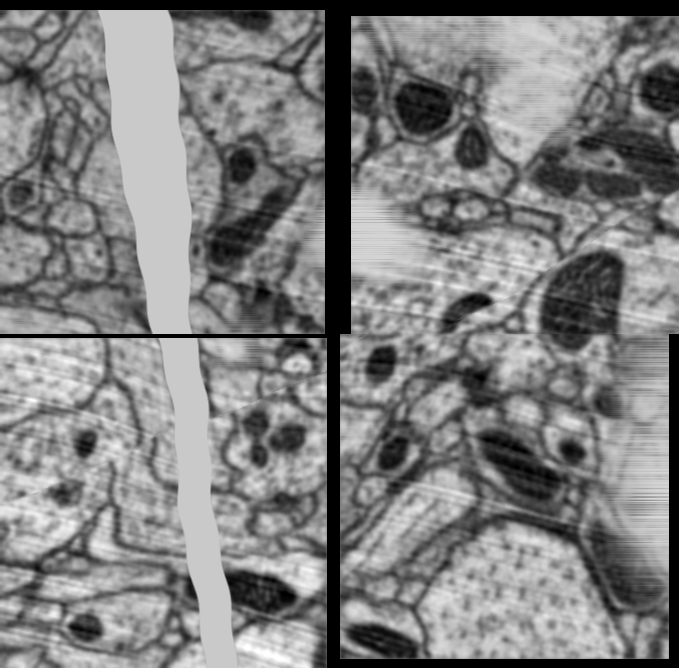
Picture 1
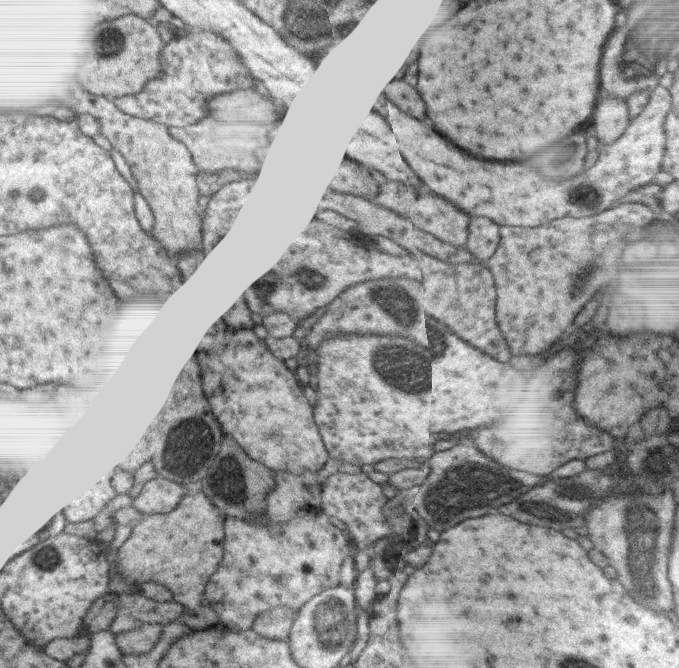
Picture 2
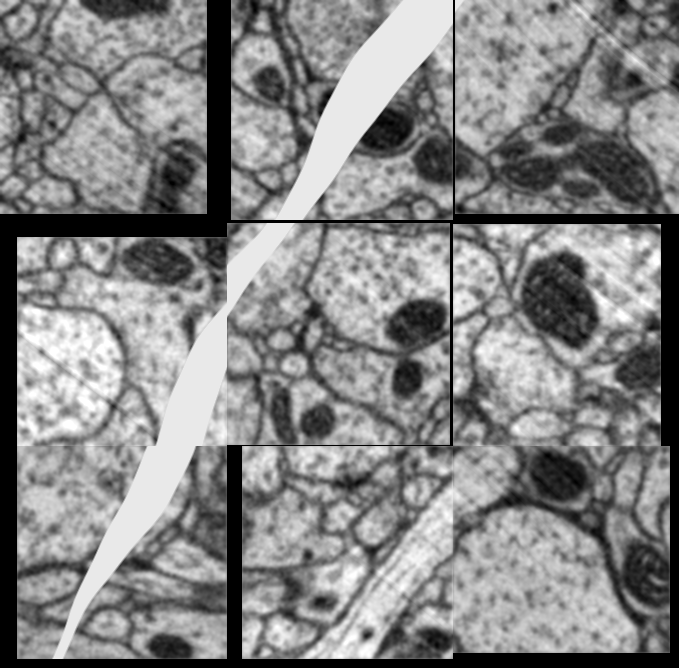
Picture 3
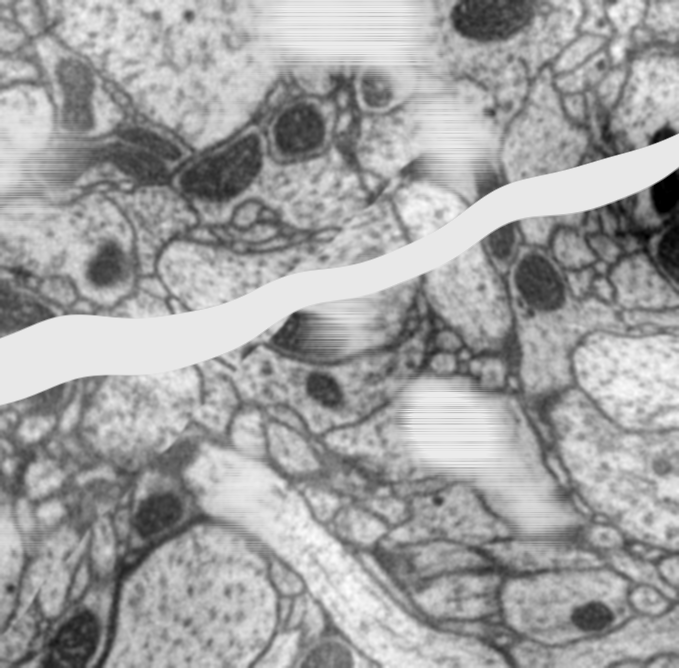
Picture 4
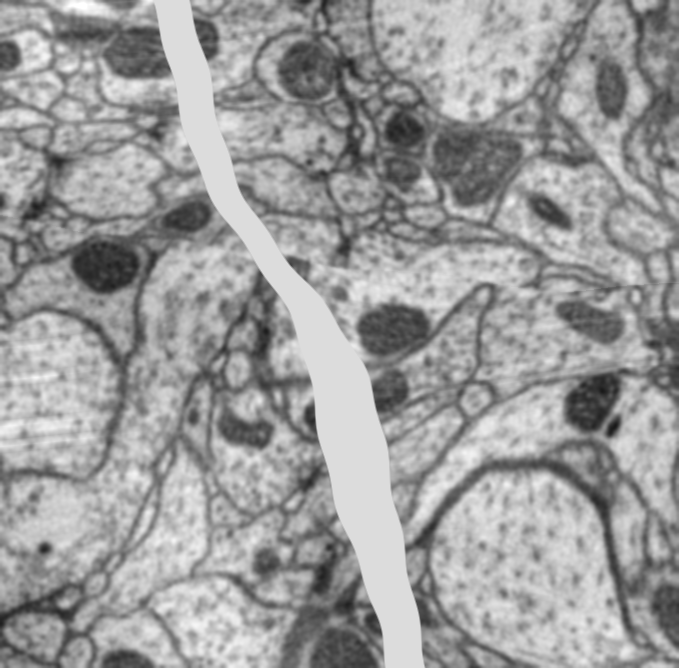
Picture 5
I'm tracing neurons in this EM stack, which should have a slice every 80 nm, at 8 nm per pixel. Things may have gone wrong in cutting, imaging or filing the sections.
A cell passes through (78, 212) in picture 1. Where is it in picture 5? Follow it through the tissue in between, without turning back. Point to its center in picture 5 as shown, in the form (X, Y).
(62, 237)

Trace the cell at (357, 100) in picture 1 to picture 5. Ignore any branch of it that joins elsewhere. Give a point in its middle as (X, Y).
(298, 73)

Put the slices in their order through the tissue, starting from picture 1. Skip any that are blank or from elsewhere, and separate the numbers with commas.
1, 3, 4, 2, 5

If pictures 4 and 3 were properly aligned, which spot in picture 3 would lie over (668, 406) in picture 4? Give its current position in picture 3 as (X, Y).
(50, 415)

